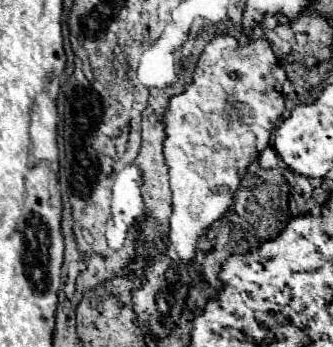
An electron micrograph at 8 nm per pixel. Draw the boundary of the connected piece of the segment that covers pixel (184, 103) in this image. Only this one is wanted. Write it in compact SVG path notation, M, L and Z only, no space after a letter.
M231 36L213 38L203 50L191 86L169 100L165 122L165 160L169 166L169 180L173 190L173 216L171 216L171 232L169 240L175 250L175 260L167 270L167 286L159 290L155 306L159 312L159 322L169 316L171 296L177 292L175 284L179 282L179 266L195 260L197 242L207 230L217 222L233 204L233 196L241 184L241 176L247 166L267 148L271 132L285 110L285 98L281 94L281 86L287 80L285 70L281 68L277 56L273 54L267 40L251 40L247 44L239 44Z

